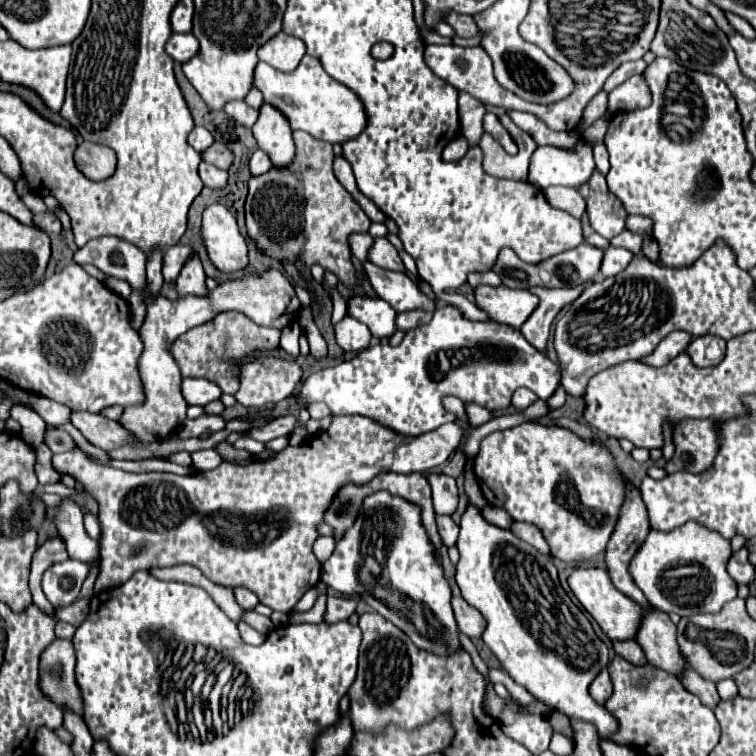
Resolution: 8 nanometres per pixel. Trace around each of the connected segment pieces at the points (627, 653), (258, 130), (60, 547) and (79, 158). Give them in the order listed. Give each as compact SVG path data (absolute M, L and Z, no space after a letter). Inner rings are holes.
M625 640L625 642L613 642L613 648L619 656L629 660L631 664L647 664L647 658L641 650L641 646L635 640Z
M263 102L259 120L253 126L253 136L261 150L265 150L277 168L289 166L295 154L291 128L287 124L287 118L275 110L275 106L269 106L269 102Z
M61 538L55 540L47 540L43 546L37 548L35 556L33 556L33 564L31 564L31 576L29 576L29 588L33 594L33 604L41 608L41 612L49 614L51 618L55 618L55 606L51 606L51 602L47 602L45 594L41 592L41 576L43 572L57 564L67 560L67 550Z
M81 142L75 150L75 162L77 168L87 174L91 180L107 180L117 166L115 152L103 144L93 142Z

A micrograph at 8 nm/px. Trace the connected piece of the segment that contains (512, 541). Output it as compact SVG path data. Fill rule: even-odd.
M467 504L467 510L461 516L457 548L461 554L455 576L457 584L461 588L463 598L487 618L483 642L501 662L503 670L517 684L521 684L535 700L565 714L567 718L595 724L601 738L607 738L615 730L619 730L619 722L615 722L615 716L609 714L609 710L603 704L597 704L589 694L591 682L607 666L609 648L605 642L597 638L587 616L571 602L565 590L559 588L557 570L551 558L539 554L539 550L535 550L531 544L515 538L511 530L503 530L489 524L483 518L481 510L475 510L475 506L471 504Z

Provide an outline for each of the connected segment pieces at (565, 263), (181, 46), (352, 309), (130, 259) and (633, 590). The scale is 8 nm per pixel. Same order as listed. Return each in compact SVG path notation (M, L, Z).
M581 242L577 248L567 250L563 254L557 254L549 260L543 260L541 264L527 264L519 260L519 256L511 248L503 248L499 252L499 258L495 266L491 268L507 288L533 288L533 286L543 286L543 288L575 288L579 284L589 284L599 278L599 264L603 258L603 250L595 248L587 242Z
M173 34L167 42L167 54L177 62L187 62L199 52L199 40L193 34Z
M355 296L349 300L347 314L355 320L369 326L371 334L375 338L391 338L397 332L395 318L397 312L381 298L367 298L367 296Z
M115 236L95 238L77 250L73 260L81 266L93 264L107 276L129 282L131 288L135 290L143 290L143 284L147 284L145 274L147 256L143 254L143 250L139 250L135 244L123 238Z
M631 486L629 494L627 494L627 502L623 504L621 508L621 516L619 516L619 522L615 526L615 532L609 540L609 546L607 546L607 568L609 568L609 576L613 580L613 584L625 594L629 596L631 600L635 600L641 608L651 608L651 604L647 602L647 598L643 596L643 592L639 590L639 586L635 584L635 580L631 578L631 572L629 572L629 564L631 564L631 558L639 552L639 546L643 546L641 542L645 542L647 534L651 532L651 526L649 526L649 518L647 518L647 510L643 506L643 500L641 500L641 494L635 486Z

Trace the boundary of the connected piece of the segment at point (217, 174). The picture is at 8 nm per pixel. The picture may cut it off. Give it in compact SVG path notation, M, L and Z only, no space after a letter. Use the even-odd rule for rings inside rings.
M207 162L199 164L199 174L207 188L225 188L229 180L229 174L225 170L219 170L217 166L211 166Z

